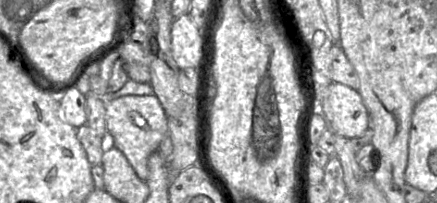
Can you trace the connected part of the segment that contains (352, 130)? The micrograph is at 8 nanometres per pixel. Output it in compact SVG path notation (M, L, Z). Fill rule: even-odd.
M332 82L325 91L321 113L334 134L352 139L370 127L370 116L360 93L344 84Z

